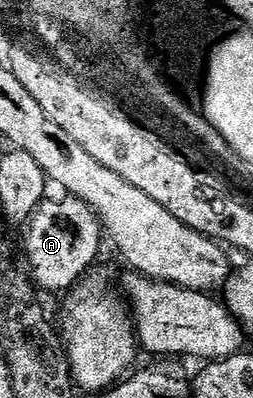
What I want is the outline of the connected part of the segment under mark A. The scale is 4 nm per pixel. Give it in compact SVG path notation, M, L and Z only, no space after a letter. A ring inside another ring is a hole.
M67 195L60 202L50 199L38 205L25 229L28 268L39 289L66 292L95 267L94 259L102 248L104 231L97 213L74 195Z

